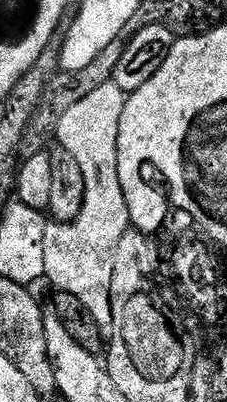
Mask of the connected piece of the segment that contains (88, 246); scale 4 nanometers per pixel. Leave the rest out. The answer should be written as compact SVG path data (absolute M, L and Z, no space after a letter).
M115 80L102 84L88 96L83 96L70 110L64 113L61 123L56 130L55 141L60 141L59 149L65 154L74 156L83 174L84 204L79 210L79 216L72 223L52 222L47 225L46 236L43 240L43 258L45 277L58 289L78 298L81 305L102 304L109 301L107 290L111 286L114 274L114 260L120 246L121 236L129 229L128 209L124 205L124 195L119 191L107 192L106 169L115 167L122 146L122 123L124 120L124 99L126 95L118 88Z

